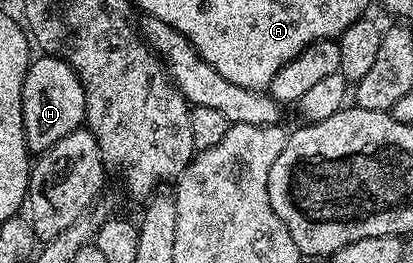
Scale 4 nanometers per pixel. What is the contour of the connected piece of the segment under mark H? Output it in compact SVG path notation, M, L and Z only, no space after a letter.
M43 54L32 59L22 89L23 125L28 152L38 154L49 150L49 146L61 142L65 134L84 127L87 115L83 84L79 80L79 75L60 57Z

